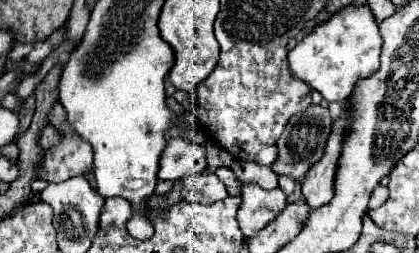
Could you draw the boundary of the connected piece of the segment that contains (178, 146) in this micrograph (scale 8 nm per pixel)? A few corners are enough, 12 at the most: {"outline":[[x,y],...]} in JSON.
{"outline":[[172,138],[160,158],[160,180],[202,172],[204,146]]}

